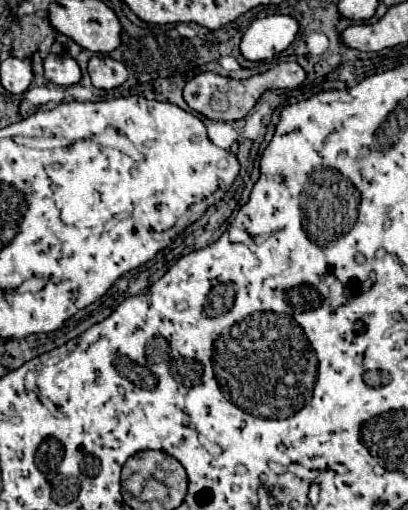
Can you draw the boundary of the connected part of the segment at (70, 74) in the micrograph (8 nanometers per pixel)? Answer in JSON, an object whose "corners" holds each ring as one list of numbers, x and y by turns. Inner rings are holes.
{"corners":[[47,55,45,57,45,79,49,79,55,85,75,85,81,79,81,69,75,59,61,57,61,55]]}

